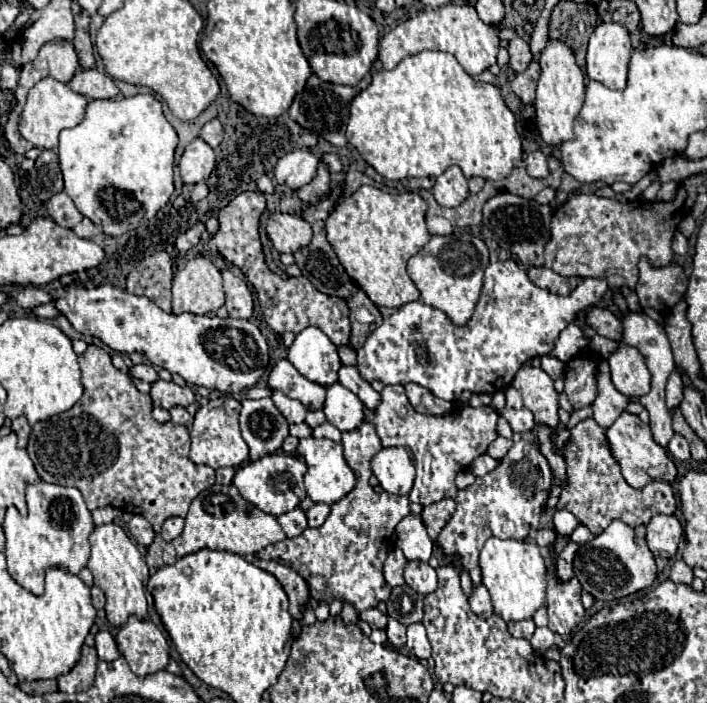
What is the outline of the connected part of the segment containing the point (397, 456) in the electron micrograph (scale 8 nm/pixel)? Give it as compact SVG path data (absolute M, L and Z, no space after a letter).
M383 448L371 460L371 472L379 480L381 488L391 494L409 494L413 488L415 466L405 448Z

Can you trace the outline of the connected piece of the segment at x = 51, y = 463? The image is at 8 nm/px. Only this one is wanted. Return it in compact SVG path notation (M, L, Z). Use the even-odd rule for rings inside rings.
M89 344L79 356L85 394L83 398L63 414L57 414L45 422L33 426L29 436L29 458L35 464L41 480L61 486L75 486L89 510L113 506L131 514L145 516L155 532L161 532L161 524L169 516L185 516L191 500L215 482L215 470L209 466L197 466L189 460L189 430L173 422L159 424L151 416L151 396L141 394L131 378L119 372L105 348Z

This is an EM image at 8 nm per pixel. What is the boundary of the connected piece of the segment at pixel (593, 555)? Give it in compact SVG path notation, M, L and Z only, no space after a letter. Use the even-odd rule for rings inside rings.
M613 520L607 530L595 536L591 542L579 546L573 558L573 572L581 582L581 588L601 602L611 602L613 598L619 600L635 594L643 588L649 588L657 578L655 558L647 548L645 538L637 538L633 528L621 520Z

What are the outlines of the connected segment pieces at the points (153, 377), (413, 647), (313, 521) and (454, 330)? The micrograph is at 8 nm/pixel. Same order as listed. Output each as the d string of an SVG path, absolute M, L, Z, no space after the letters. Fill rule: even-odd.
M151 364L133 366L133 368L131 368L131 376L133 376L133 378L141 378L141 380L145 380L145 382L149 382L149 384L153 384L153 382L159 380L157 370L155 370Z
M411 624L407 626L407 646L405 646L413 656L419 660L429 660L431 658L431 644L427 640L427 632L423 624Z
M313 504L305 514L307 514L307 520L309 520L309 526L321 526L325 522L325 518L329 516L329 506L327 504Z
M497 260L485 268L483 278L483 290L479 296L479 302L475 306L473 318L465 326L455 326L443 312L423 304L421 300L409 302L397 312L393 312L363 344L363 348L357 350L357 370L359 374L373 382L379 380L381 384L409 384L415 382L423 388L427 388L433 396L441 400L457 400L463 390L475 392L475 394L495 394L505 388L505 374L507 374L507 386L515 378L521 364L535 356L545 356L551 352L559 332L577 318L579 312L585 308L591 308L601 300L601 296L609 290L607 282L601 278L585 278L579 282L579 286L569 296L557 296L543 288L537 288L525 270L517 266L515 260Z

